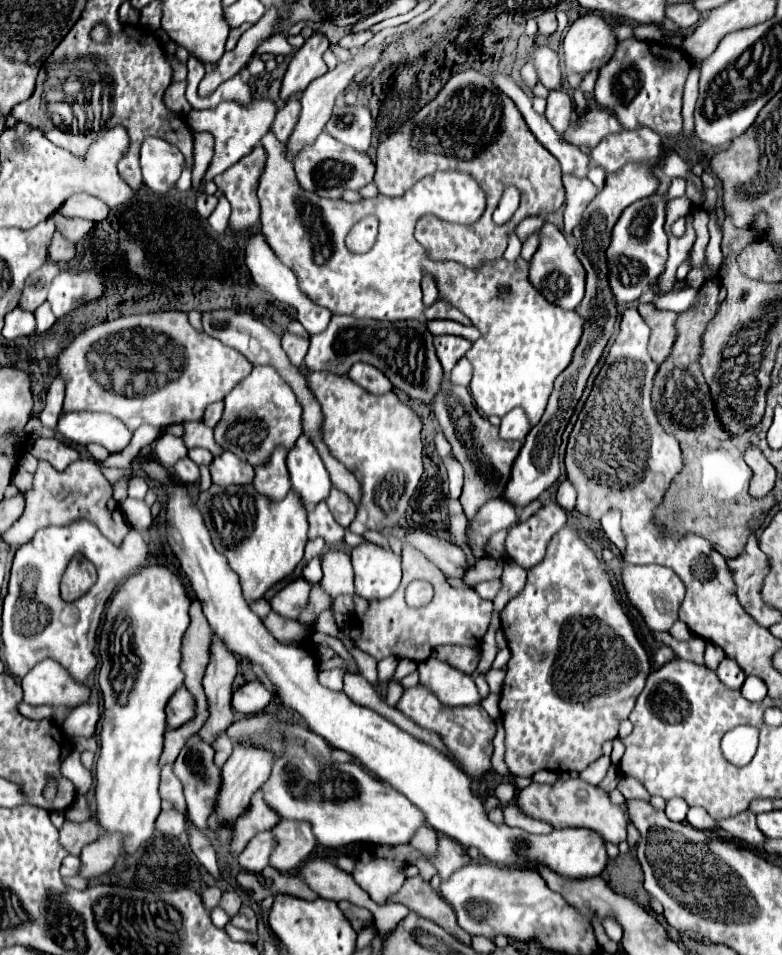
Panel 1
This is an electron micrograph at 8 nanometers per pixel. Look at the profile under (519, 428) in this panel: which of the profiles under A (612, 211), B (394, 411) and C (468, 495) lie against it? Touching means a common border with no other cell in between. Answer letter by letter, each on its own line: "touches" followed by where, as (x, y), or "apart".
A: touches (527, 434)
B: apart
C: touches (506, 439)

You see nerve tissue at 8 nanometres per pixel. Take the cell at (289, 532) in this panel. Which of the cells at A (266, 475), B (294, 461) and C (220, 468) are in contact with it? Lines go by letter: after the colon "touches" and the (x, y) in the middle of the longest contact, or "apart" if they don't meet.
A: touches (267, 496)
B: touches (299, 497)
C: touches (231, 484)

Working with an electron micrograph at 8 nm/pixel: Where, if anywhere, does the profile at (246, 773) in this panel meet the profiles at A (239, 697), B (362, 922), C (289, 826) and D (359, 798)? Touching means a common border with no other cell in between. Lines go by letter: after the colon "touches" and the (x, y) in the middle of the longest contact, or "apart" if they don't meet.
A: apart
B: apart
C: apart
D: touches (264, 748)

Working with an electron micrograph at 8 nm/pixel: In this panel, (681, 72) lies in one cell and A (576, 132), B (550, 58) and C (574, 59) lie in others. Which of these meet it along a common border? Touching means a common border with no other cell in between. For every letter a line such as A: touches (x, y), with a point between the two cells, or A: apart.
A: touches (615, 115)
B: apart
C: touches (610, 57)

